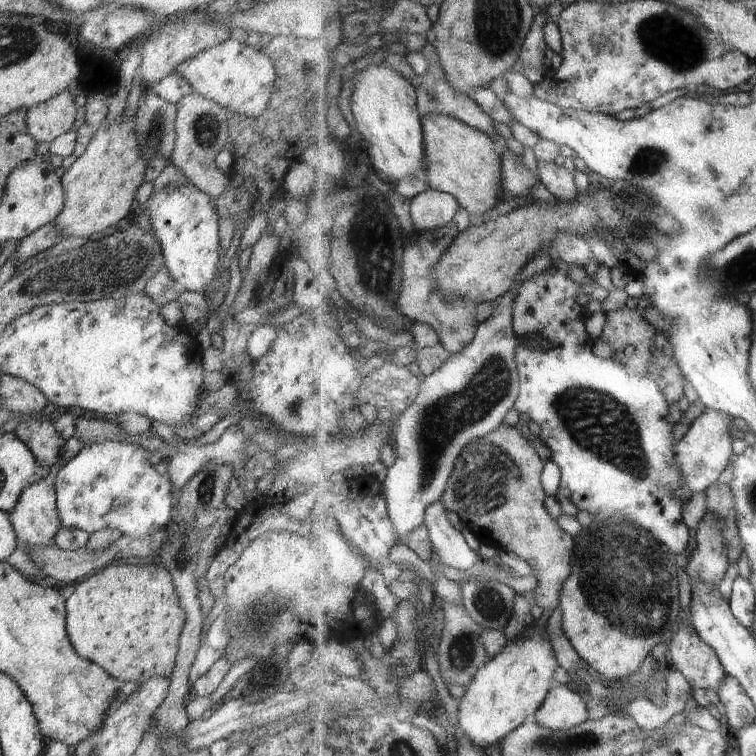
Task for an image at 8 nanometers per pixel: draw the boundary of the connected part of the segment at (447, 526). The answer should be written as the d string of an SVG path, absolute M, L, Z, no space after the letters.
M444 501L435 502L427 510L425 524L429 529L434 550L438 549L443 561L457 568L465 576L484 555L470 548L466 536L448 516L450 512Z

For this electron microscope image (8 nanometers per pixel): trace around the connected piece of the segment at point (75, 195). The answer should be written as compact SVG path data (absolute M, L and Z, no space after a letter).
M124 113L111 124L102 123L90 139L85 153L61 177L65 205L55 218L64 237L95 238L125 223L138 187L145 180L147 160L141 153L135 133L135 116L124 120Z

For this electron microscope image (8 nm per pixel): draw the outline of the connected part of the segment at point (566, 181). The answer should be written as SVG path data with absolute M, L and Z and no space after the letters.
M555 161L539 163L538 166L543 184L560 202L571 203L577 199L579 188L574 172Z

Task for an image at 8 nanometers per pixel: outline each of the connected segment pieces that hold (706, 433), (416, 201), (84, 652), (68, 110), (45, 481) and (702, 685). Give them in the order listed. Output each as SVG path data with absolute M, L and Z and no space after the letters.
M706 408L692 424L684 438L679 442L677 448L677 459L685 474L685 486L679 495L685 502L694 493L706 493L707 490L720 480L720 476L726 472L730 462L734 461L734 417L716 409Z
M428 188L411 201L410 215L418 230L433 231L450 224L461 208L453 194Z
M140 561L138 564L131 565L125 565L122 562L116 565L108 565L76 584L74 592L72 592L72 595L65 601L65 609L67 614L65 618L66 630L74 650L82 658L96 663L103 671L106 671L111 677L114 677L120 684L135 682L135 684L141 685L143 682L149 681L154 677L170 678L178 654L178 639L180 638L185 623L185 612L182 610L178 595L171 581L170 573L162 565L156 565L152 561Z
M68 89L55 97L27 109L26 124L29 136L37 143L52 142L57 136L70 131L76 120L78 106Z
M59 460L50 467L49 473L41 481L30 483L22 490L14 510L9 514L10 522L15 530L17 540L22 541L25 546L39 547L40 545L54 545L54 535L61 527L55 497L55 479L61 470L62 461Z
M681 618L673 630L669 653L694 689L716 689L726 682L729 673L721 656L710 646L692 622Z

